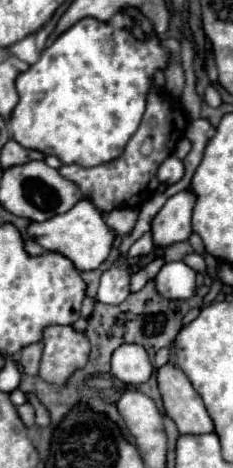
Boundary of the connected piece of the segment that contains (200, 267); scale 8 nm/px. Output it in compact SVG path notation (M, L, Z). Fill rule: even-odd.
M191 253L183 259L185 263L189 263L189 267L193 267L197 273L207 273L207 263L199 253Z

